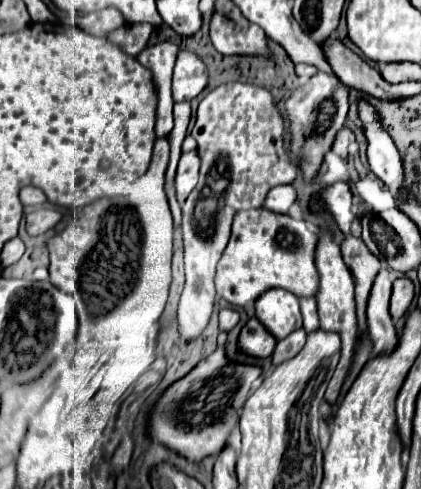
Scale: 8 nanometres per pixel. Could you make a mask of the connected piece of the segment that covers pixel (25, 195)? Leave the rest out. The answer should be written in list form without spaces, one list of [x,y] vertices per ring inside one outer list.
[[[26,186],[20,190],[20,200],[24,206],[42,206],[46,204],[46,194],[40,188]]]

